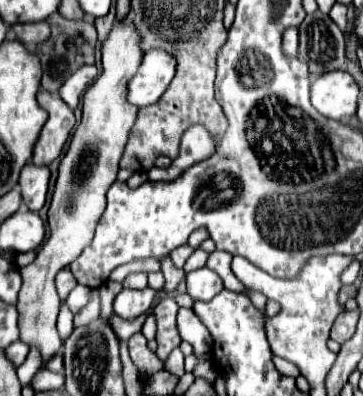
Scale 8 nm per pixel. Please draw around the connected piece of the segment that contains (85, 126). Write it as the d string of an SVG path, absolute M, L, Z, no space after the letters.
M128 22L114 24L108 40L102 44L102 68L104 68L102 76L84 94L82 120L70 140L66 156L60 162L54 196L48 208L50 236L40 246L36 260L20 268L22 274L22 288L18 296L20 338L26 340L28 346L38 344L44 362L48 362L62 344L56 332L60 298L56 292L54 278L62 268L66 268L72 260L80 256L86 244L90 244L94 228L106 208L106 192L110 184L116 180L118 162L124 152L126 136L139 110L138 107L126 102L126 84L138 70L140 60L142 60L142 50L138 48L138 34L134 32L134 26Z

